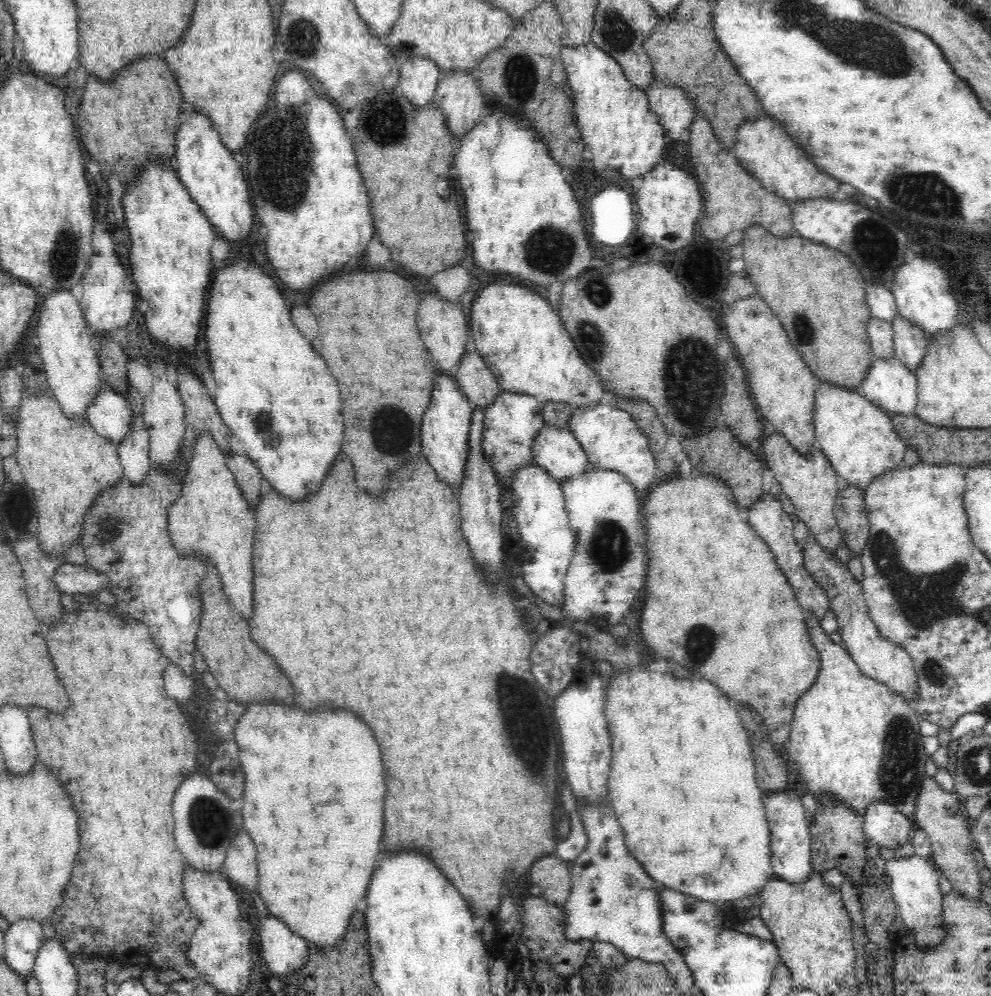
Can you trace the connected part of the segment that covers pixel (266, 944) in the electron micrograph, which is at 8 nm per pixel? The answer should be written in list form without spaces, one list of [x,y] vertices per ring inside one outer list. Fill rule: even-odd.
[[[274,913],[260,915],[258,934],[262,957],[272,975],[289,975],[306,961],[309,942]]]

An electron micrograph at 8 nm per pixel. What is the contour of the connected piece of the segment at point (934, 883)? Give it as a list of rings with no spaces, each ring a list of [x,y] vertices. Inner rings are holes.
[[[916,854],[910,858],[892,858],[885,862],[885,869],[895,906],[900,910],[902,922],[916,935],[916,943],[931,950],[940,946],[945,937],[945,930],[941,927],[943,894],[939,886],[940,871],[936,871],[937,867],[931,860]]]

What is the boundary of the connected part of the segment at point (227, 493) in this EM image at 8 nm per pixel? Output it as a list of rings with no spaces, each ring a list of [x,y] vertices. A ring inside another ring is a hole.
[[[203,430],[191,450],[190,462],[179,495],[167,508],[167,531],[178,551],[200,553],[220,571],[224,593],[246,620],[252,614],[252,546],[254,546],[255,515],[238,481],[226,465],[226,457],[214,435]]]

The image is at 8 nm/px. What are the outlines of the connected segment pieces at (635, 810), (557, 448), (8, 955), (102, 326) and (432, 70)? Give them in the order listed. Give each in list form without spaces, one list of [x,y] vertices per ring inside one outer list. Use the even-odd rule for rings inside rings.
[[[638,660],[638,663],[633,665],[628,664],[625,667],[620,667],[618,674],[614,674],[606,682],[604,686],[604,714],[611,736],[611,761],[607,780],[608,800],[614,809],[620,827],[623,829],[627,848],[632,856],[642,863],[647,874],[654,878],[660,888],[666,886],[668,889],[690,894],[690,896],[704,901],[727,903],[730,900],[762,893],[764,884],[768,882],[768,876],[773,875],[773,870],[769,866],[770,830],[761,799],[762,792],[755,779],[755,763],[751,755],[748,735],[739,714],[736,714],[736,708],[730,706],[730,700],[726,698],[726,694],[704,678],[688,680],[688,678],[678,678],[670,672],[654,672],[648,664],[644,664],[643,661],[639,663]]]
[[[542,425],[532,439],[531,458],[560,482],[588,468],[586,453],[568,426]]]
[[[20,917],[11,922],[5,932],[3,957],[12,969],[28,980],[33,975],[33,964],[43,940],[42,923],[34,917]]]
[[[115,251],[108,257],[93,253],[89,258],[84,274],[80,277],[76,297],[80,301],[87,326],[94,330],[94,335],[104,336],[114,329],[126,328],[137,304],[134,302],[132,291],[126,290],[124,280],[126,272]]]
[[[410,55],[400,63],[398,83],[414,104],[426,104],[435,100],[440,71],[434,59]]]

